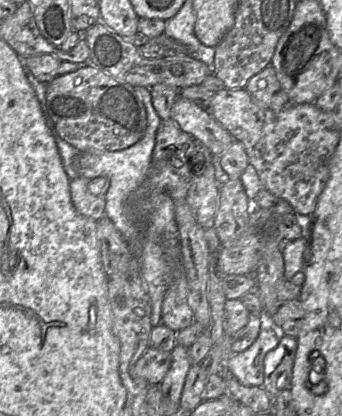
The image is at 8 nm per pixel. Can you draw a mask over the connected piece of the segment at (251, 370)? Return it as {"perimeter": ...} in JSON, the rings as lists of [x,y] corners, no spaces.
{"perimeter":[[[265,324],[250,347],[228,359],[226,363],[227,372],[244,386],[262,387],[265,356],[278,346],[281,336],[274,326]]]}

